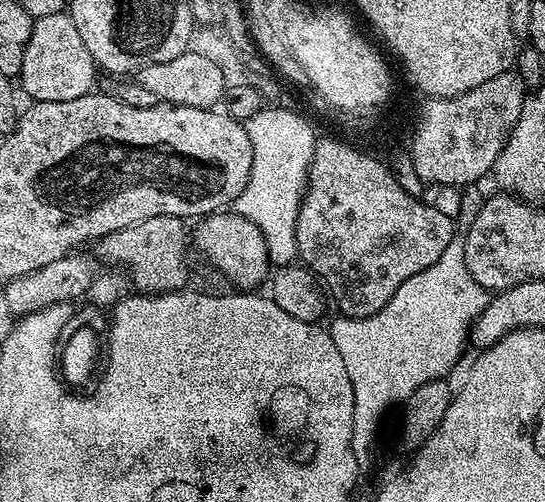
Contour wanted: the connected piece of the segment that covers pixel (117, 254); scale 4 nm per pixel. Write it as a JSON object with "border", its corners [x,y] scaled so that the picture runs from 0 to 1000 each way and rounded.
{"border":[[[292,428],[284,436],[250,440],[240,452],[204,460],[176,482],[176,518],[185,518],[196,528],[193,532],[237,528],[233,552],[253,586],[286,588],[338,578],[339,558],[347,552],[347,496],[350,504],[339,448],[341,442],[334,434],[314,428]]]}

